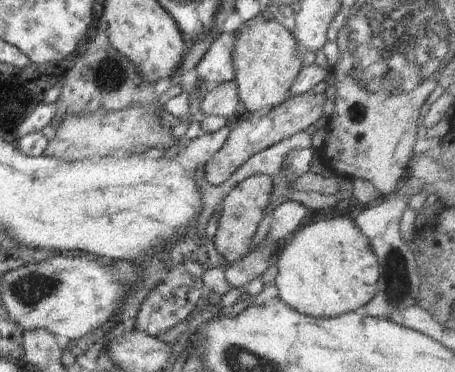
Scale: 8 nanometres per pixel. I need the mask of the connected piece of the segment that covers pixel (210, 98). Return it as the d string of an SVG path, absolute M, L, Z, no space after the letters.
M228 81L216 85L203 96L200 112L206 117L216 114L232 120L242 111L241 104L238 87L234 81Z

